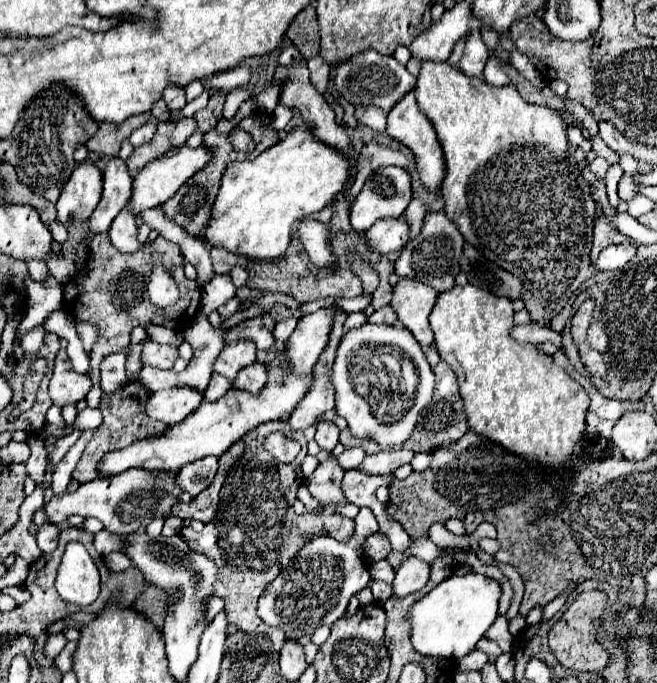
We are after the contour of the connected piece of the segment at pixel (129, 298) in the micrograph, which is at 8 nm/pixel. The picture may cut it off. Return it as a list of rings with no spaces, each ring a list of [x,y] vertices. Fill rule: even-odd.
[[[97,233],[91,239],[85,277],[75,277],[65,285],[63,305],[65,305],[65,311],[75,321],[95,323],[99,327],[99,331],[101,331],[99,343],[95,343],[91,353],[89,353],[91,369],[89,369],[87,375],[91,377],[93,385],[99,385],[99,381],[101,381],[99,379],[101,361],[107,355],[121,351],[129,343],[133,327],[145,325],[145,323],[157,323],[157,325],[165,325],[165,327],[171,327],[175,331],[181,331],[195,317],[195,313],[199,311],[201,293],[197,289],[197,283],[185,277],[183,259],[185,257],[183,257],[179,245],[173,245],[171,241],[167,241],[163,237],[157,237],[155,241],[145,243],[135,253],[121,253],[119,249],[115,249],[111,245],[107,233]],[[153,265],[165,265],[173,273],[173,277],[175,277],[175,281],[179,285],[181,297],[171,307],[157,309],[149,301],[145,301],[145,267],[153,267]]]

